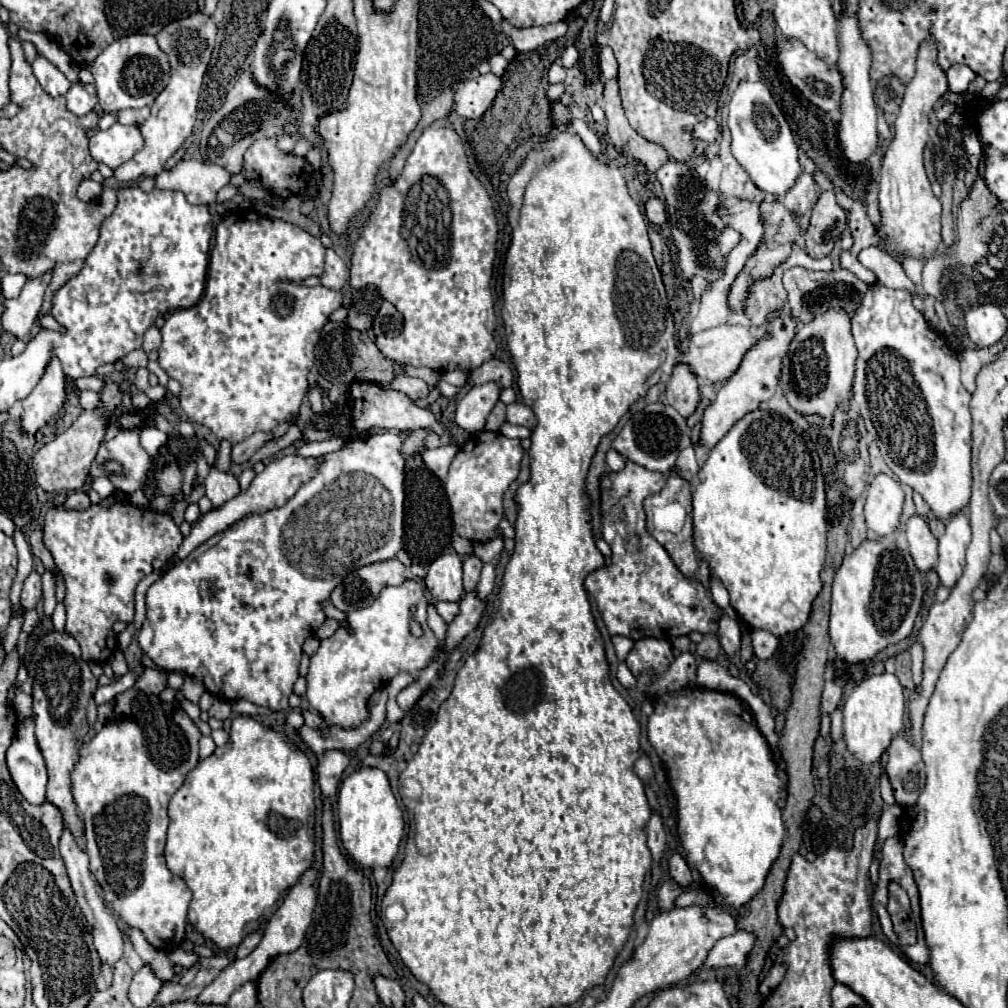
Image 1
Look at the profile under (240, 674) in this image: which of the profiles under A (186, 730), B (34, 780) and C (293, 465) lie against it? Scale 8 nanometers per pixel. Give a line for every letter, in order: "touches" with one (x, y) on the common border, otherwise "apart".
A: apart
B: apart
C: touches (253, 512)

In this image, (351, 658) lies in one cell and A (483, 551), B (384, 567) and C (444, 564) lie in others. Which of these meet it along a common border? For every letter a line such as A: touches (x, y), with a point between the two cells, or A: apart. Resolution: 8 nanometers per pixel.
A: apart
B: touches (378, 596)
C: touches (426, 592)

